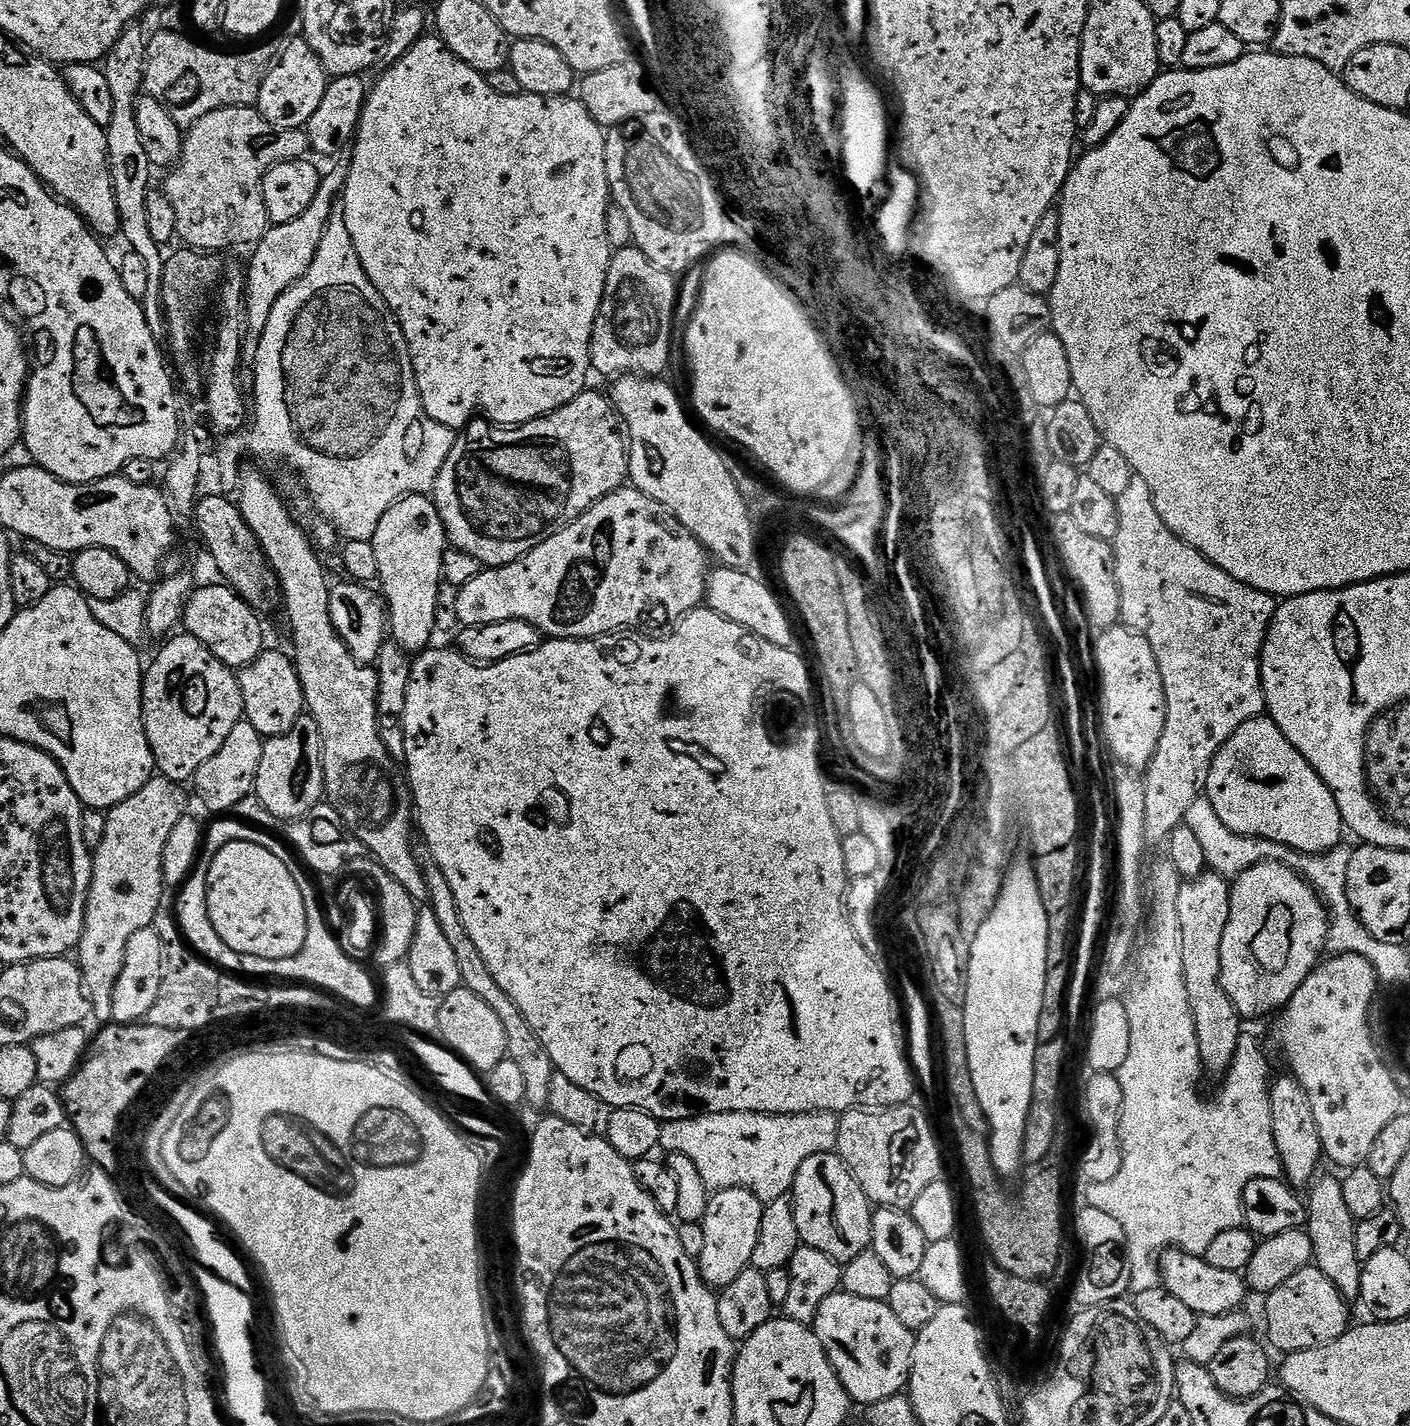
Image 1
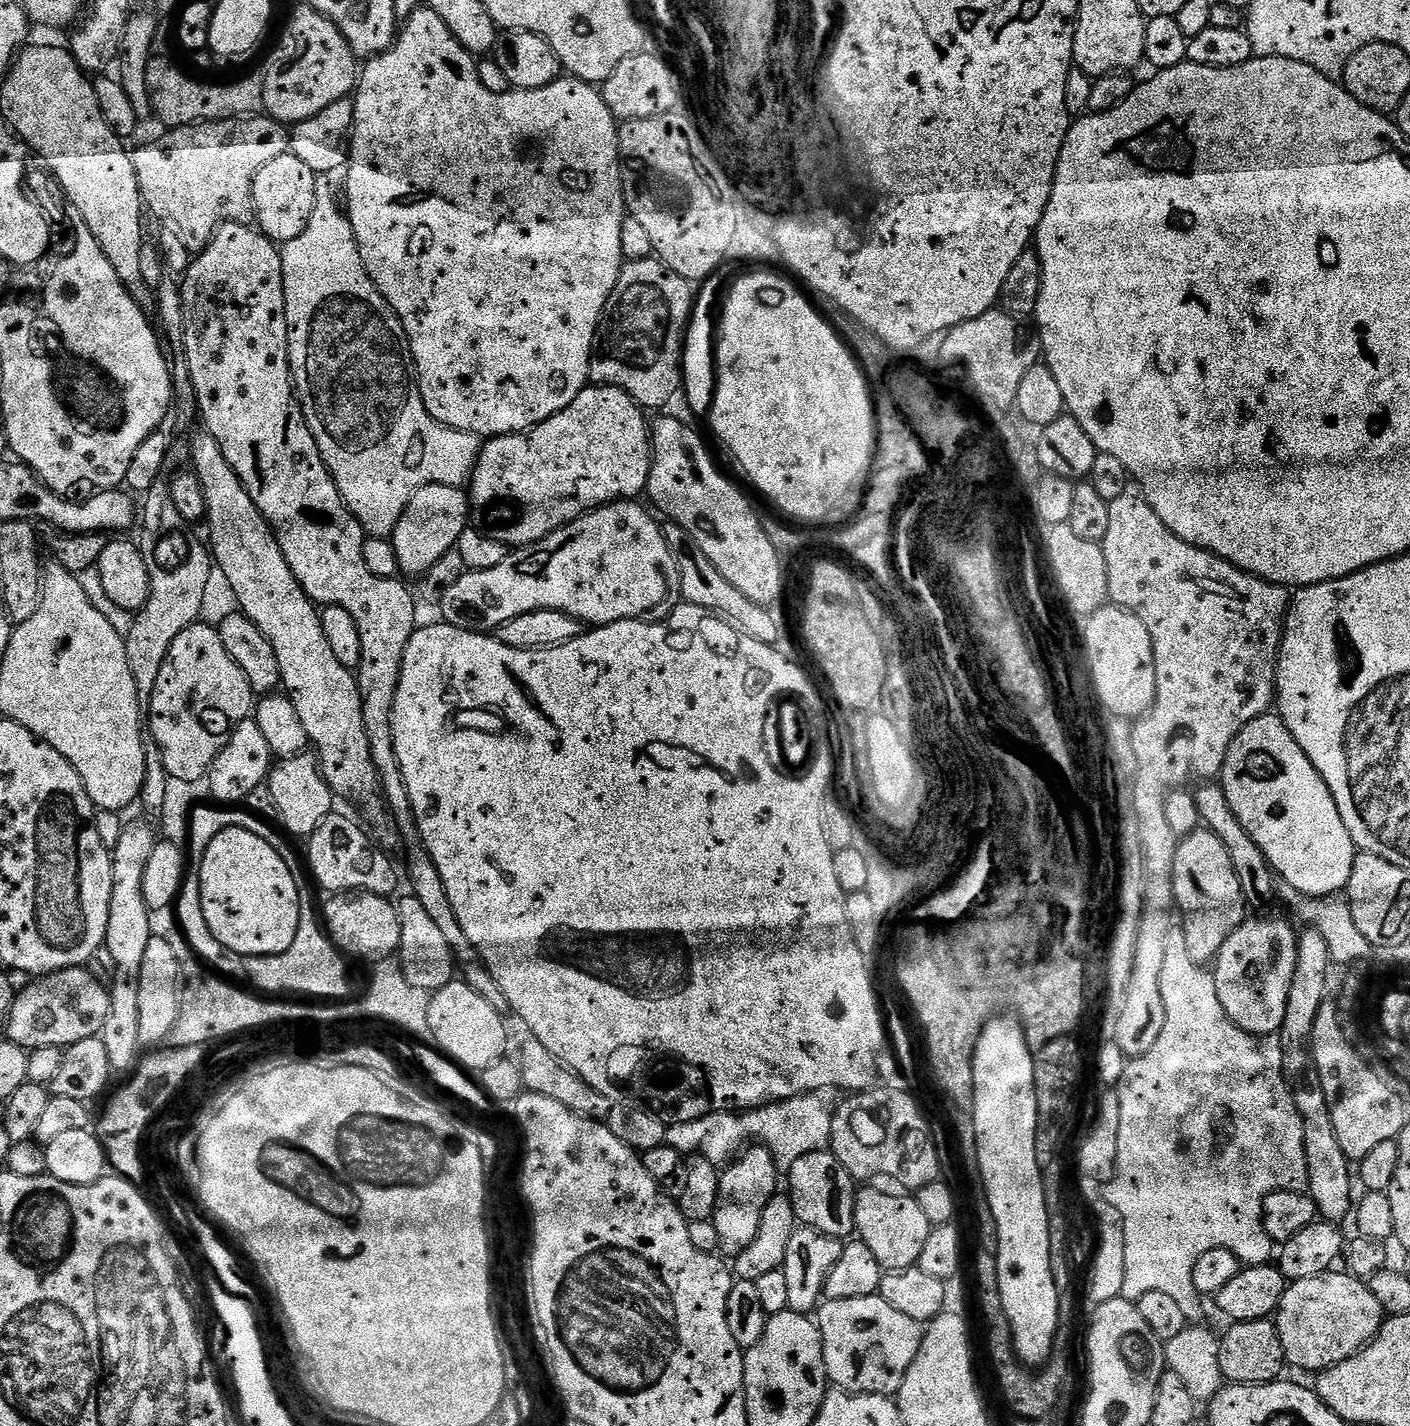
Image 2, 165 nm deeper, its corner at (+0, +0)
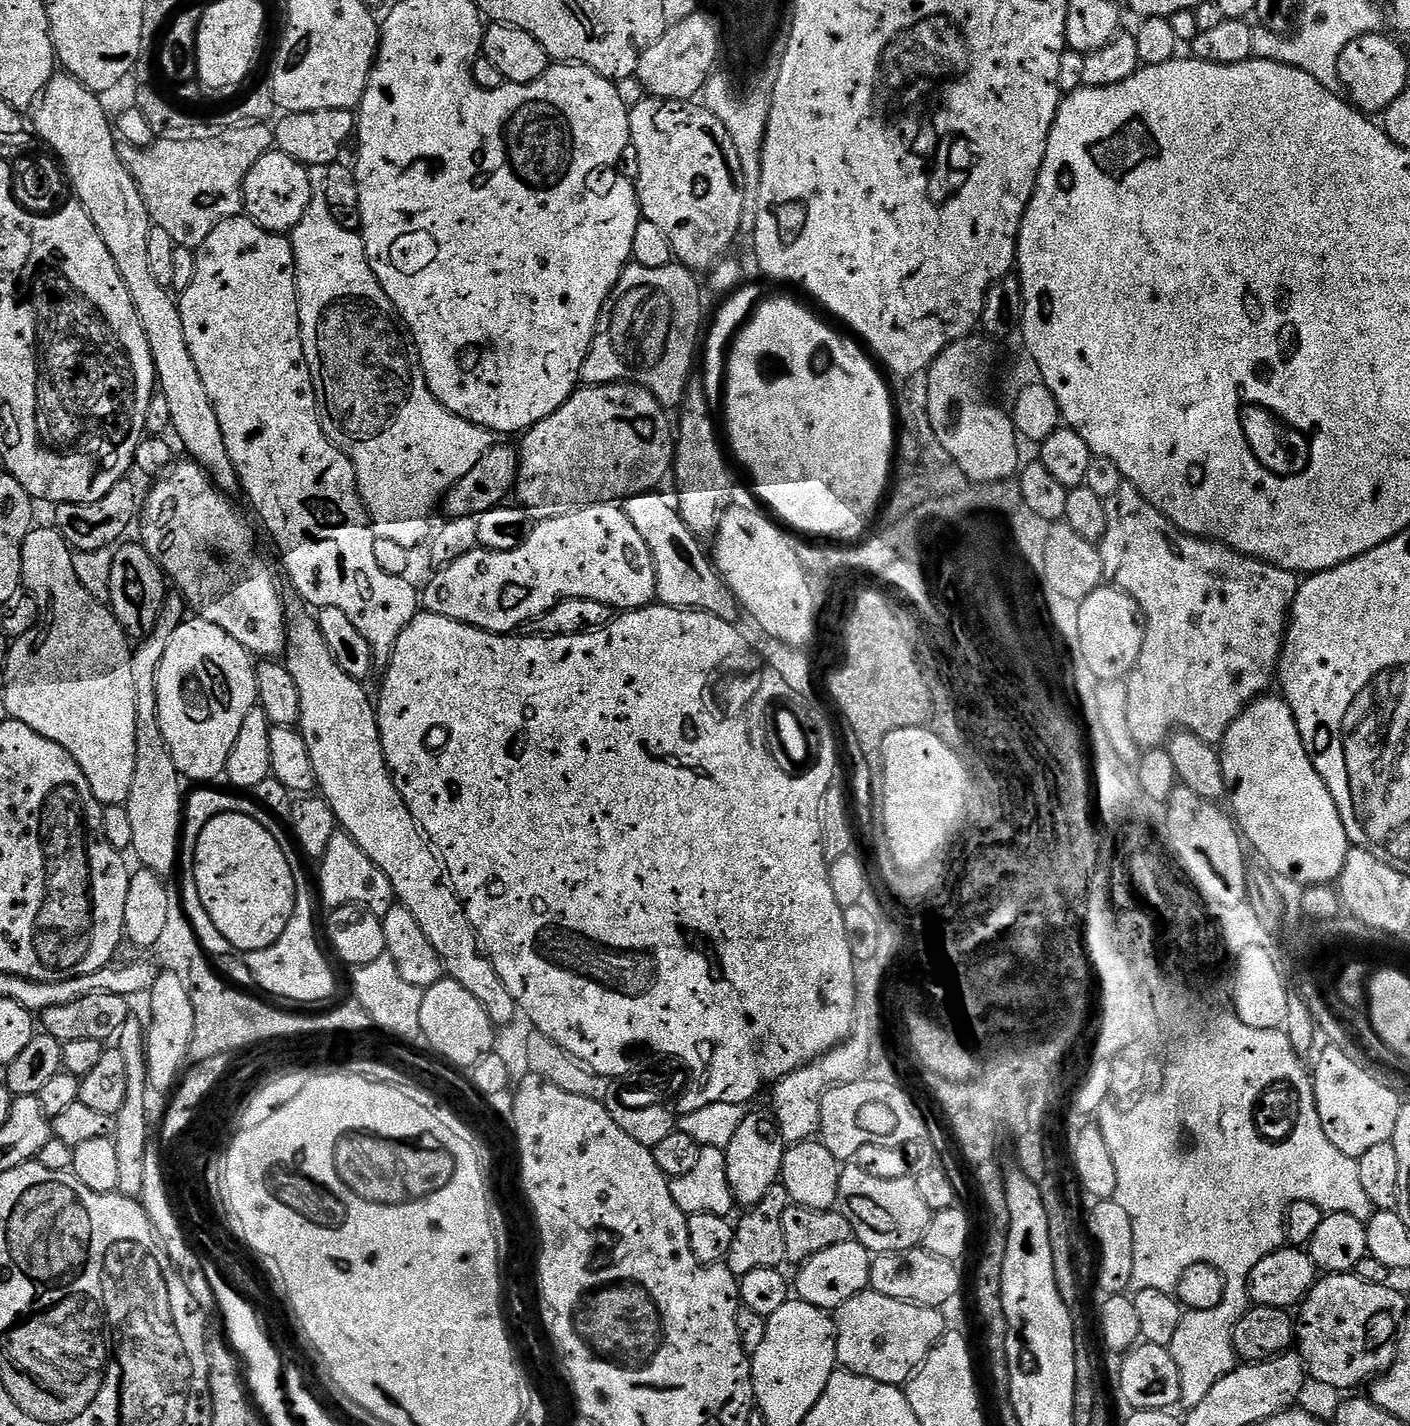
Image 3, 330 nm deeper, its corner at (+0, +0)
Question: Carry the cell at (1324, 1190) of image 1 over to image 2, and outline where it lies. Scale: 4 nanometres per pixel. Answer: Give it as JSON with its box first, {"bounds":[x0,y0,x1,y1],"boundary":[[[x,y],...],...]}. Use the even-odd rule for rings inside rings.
{"bounds":[1292,1086,1354,1222],"boundary":[[[1318,1086],[1312,1088],[1296,1088],[1292,1097],[1298,1106],[1298,1114],[1302,1118],[1302,1138],[1304,1139],[1304,1149],[1306,1150],[1306,1166],[1308,1167],[1308,1187],[1307,1195],[1312,1197],[1316,1204],[1316,1211],[1325,1221],[1341,1222],[1349,1219],[1354,1208],[1354,1196],[1352,1200],[1352,1184],[1354,1188],[1354,1176],[1348,1173],[1350,1161],[1348,1155],[1342,1150],[1338,1143],[1338,1134],[1334,1134],[1334,1118],[1330,1118],[1330,1106],[1326,1102],[1326,1094]]]}

